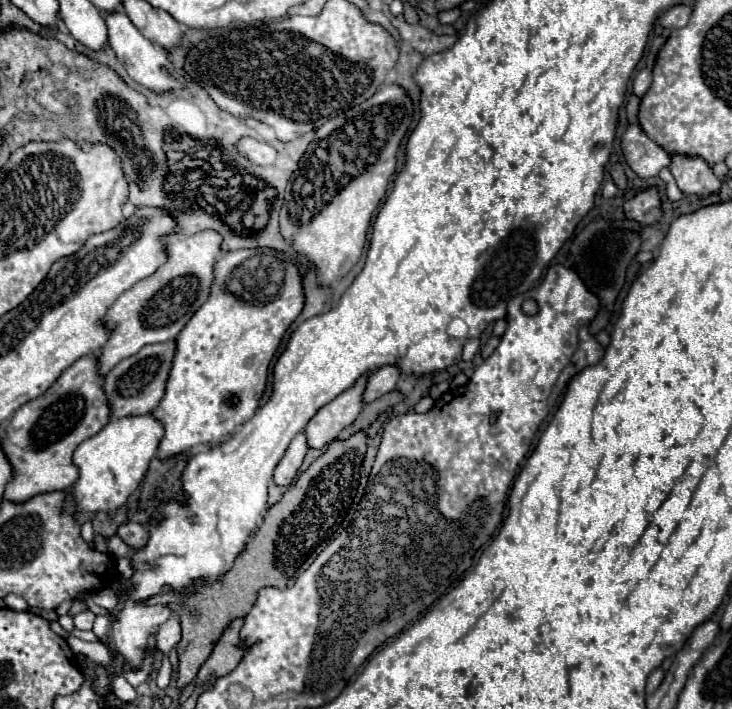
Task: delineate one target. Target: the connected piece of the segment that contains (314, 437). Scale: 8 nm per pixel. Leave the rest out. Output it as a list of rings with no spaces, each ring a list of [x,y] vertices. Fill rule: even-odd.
[[[367,376],[359,378],[353,388],[345,390],[335,400],[325,404],[313,416],[313,420],[309,420],[309,424],[305,428],[309,448],[327,446],[329,442],[333,442],[337,438],[337,434],[343,428],[347,428],[347,426],[351,426],[355,422],[355,418],[359,416],[359,412],[363,408],[361,394],[365,390],[365,380],[367,380]]]

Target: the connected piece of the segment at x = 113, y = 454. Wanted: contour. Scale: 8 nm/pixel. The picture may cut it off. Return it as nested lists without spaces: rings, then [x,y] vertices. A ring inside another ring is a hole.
[[[151,414],[125,416],[119,420],[111,420],[101,432],[79,444],[73,452],[73,464],[79,470],[79,478],[69,490],[75,502],[75,510],[113,512],[123,506],[127,498],[135,492],[135,488],[141,484],[163,434],[163,424]]]

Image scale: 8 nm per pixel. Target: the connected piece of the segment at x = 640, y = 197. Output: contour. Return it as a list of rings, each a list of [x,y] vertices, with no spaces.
[[[651,188],[651,190],[645,190],[645,192],[639,192],[635,198],[631,198],[629,202],[625,202],[625,214],[643,224],[643,226],[649,226],[653,222],[659,220],[661,216],[661,202],[659,202],[659,196],[657,196],[657,190]]]

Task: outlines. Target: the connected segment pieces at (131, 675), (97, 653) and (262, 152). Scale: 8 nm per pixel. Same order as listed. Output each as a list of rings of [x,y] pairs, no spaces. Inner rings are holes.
[[[153,654],[145,658],[145,662],[143,662],[145,668],[141,666],[139,670],[133,670],[131,666],[125,666],[125,672],[123,672],[123,674],[125,674],[125,678],[129,680],[131,686],[139,686],[139,684],[143,684],[143,682],[147,680],[147,676],[149,676],[149,672],[151,672],[151,664],[153,664]],[[131,670],[133,670],[133,672],[131,672]]]
[[[67,640],[67,644],[71,646],[71,650],[75,654],[85,654],[89,660],[93,662],[103,662],[103,664],[113,664],[111,652],[107,646],[103,644],[91,644],[91,642],[83,642],[83,640]]]
[[[241,138],[237,142],[237,152],[257,166],[269,166],[275,162],[277,156],[277,152],[267,142],[259,142],[255,138]]]

